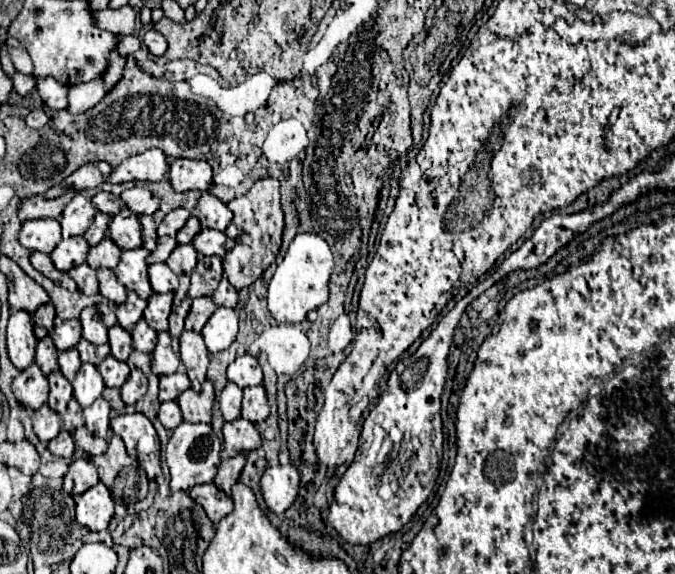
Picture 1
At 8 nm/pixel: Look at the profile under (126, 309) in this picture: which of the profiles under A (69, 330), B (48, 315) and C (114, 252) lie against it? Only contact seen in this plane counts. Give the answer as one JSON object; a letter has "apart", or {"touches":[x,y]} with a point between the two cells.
{"A":"apart","B":"apart","C":"apart"}

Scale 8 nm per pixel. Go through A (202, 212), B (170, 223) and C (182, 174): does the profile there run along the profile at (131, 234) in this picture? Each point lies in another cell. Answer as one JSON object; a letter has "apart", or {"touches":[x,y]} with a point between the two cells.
{"A":"apart","B":"apart","C":"apart"}

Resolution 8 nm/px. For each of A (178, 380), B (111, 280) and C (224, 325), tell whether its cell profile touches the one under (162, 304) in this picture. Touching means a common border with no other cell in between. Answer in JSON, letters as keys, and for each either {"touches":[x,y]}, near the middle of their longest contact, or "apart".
{"A":"apart","B":"apart","C":"apart"}

